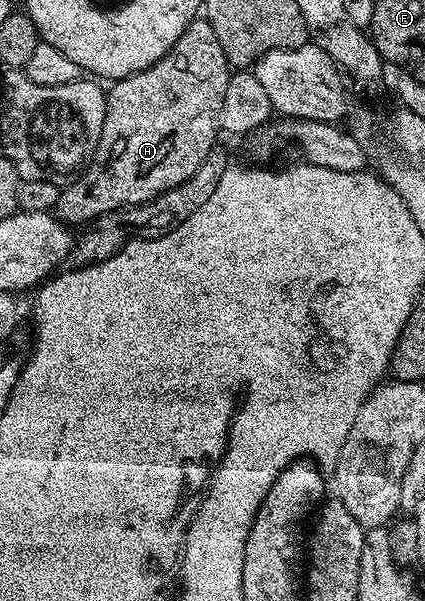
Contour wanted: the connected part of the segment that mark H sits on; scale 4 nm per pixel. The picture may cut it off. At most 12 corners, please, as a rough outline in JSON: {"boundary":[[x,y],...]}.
{"boundary":[[205,17],[106,91],[58,218],[184,185],[219,142],[231,65]]}

